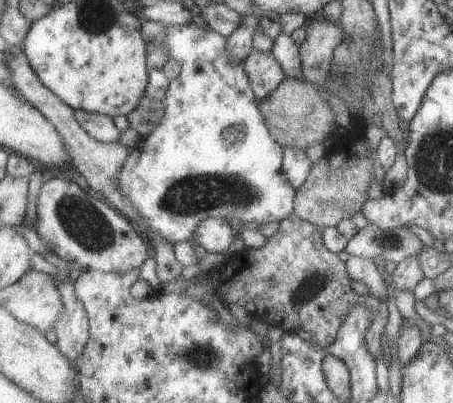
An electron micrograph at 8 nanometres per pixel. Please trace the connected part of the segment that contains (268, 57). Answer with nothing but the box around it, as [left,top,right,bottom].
[246,51,287,101]

